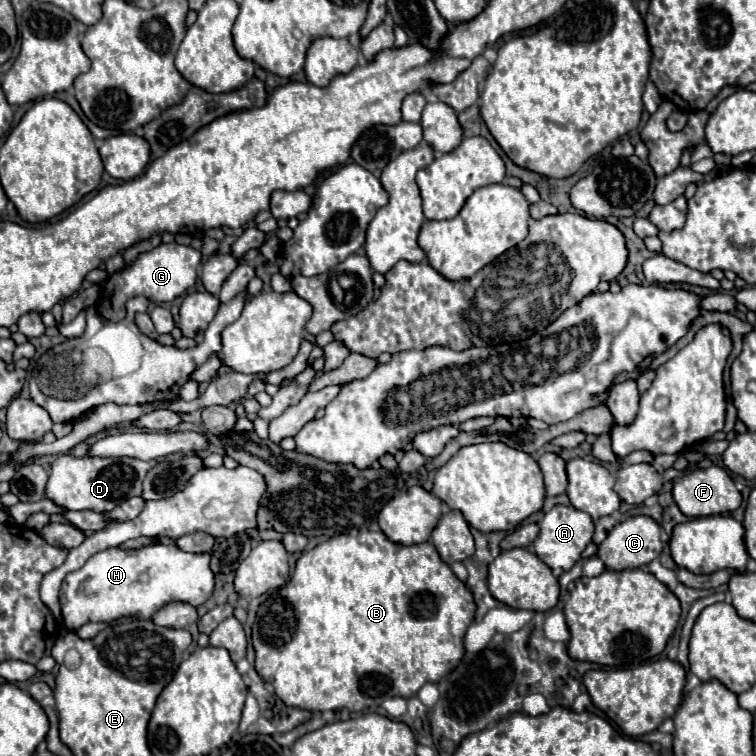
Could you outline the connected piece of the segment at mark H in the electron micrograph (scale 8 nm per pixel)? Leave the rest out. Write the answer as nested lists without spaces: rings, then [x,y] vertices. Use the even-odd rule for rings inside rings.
[[[150,544],[138,550],[108,548],[94,554],[80,570],[70,572],[60,588],[62,618],[76,632],[88,622],[112,622],[122,616],[150,618],[168,602],[204,604],[214,590],[214,574],[208,554],[182,552],[176,544]]]

